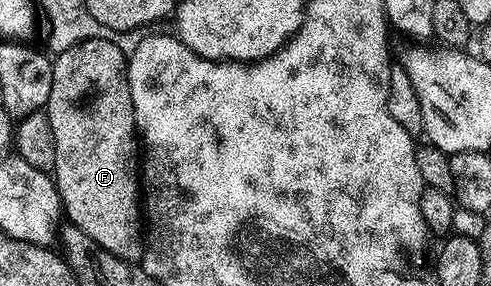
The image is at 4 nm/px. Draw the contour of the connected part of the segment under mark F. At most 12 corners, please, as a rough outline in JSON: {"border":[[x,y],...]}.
{"border":[[108,38],[53,59],[44,112],[73,225],[141,263],[140,135]]}

